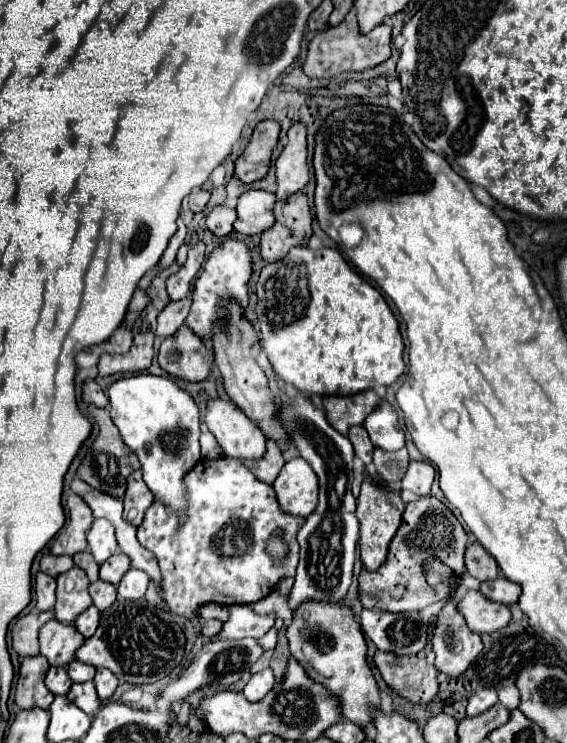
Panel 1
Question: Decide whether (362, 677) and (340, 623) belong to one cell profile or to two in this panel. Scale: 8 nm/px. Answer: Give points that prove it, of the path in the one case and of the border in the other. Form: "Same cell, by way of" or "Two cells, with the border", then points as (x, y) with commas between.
Same cell, by way of (356, 651)

